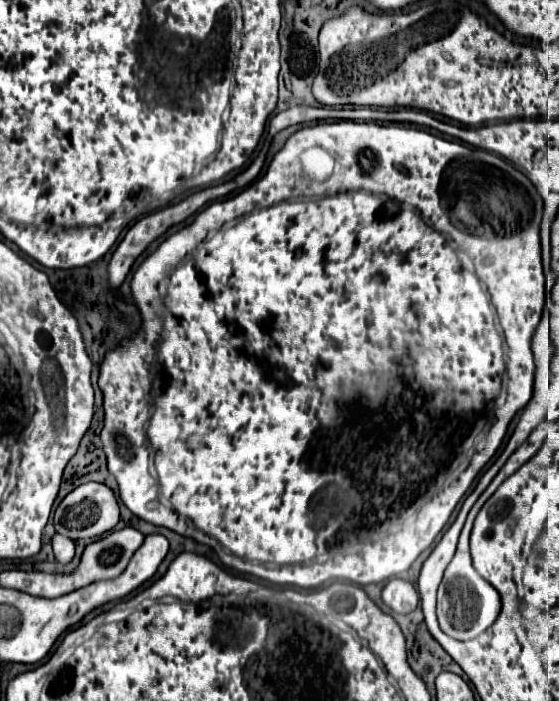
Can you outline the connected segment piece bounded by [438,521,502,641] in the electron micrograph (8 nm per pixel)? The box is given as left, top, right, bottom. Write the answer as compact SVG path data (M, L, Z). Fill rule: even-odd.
M468 521L460 533L460 541L458 541L458 549L454 559L450 561L442 585L438 589L438 621L440 627L446 635L458 639L458 641L468 641L478 637L480 633L484 633L500 615L502 603L500 603L500 595L498 591L484 581L474 565L472 565L472 557L470 557L470 549L468 549L468 537L472 531L472 523Z

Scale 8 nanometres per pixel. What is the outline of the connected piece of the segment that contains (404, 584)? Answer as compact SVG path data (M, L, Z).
M390 579L382 589L382 601L394 613L410 613L418 607L418 593L410 581L404 579Z

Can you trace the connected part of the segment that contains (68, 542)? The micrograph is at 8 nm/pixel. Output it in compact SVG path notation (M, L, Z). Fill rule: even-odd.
M56 533L52 537L52 549L54 549L56 561L60 561L60 563L70 563L74 557L74 541L70 537Z

